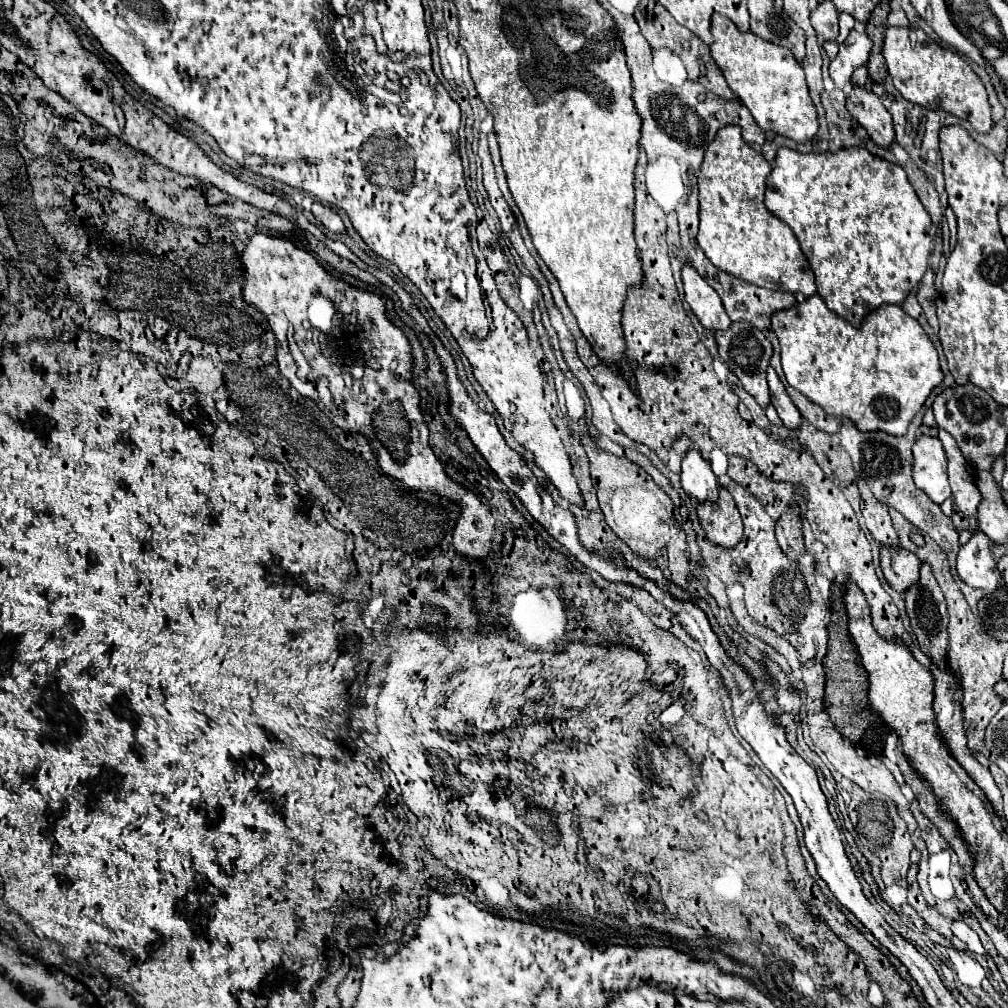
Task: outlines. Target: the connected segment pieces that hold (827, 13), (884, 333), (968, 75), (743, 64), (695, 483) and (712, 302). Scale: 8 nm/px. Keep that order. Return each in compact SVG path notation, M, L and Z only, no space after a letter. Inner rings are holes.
M821 1L817 7L811 11L811 25L817 31L817 35L825 41L835 41L839 35L839 11L831 1Z
M815 293L803 303L775 313L771 317L771 327L781 345L781 365L787 383L827 413L851 419L863 433L885 431L889 435L905 435L911 419L923 407L929 393L943 381L943 371L931 339L899 305L881 305L863 317L859 325L851 325L847 319L829 311L825 301Z
M887 27L883 57L889 67L889 77L895 89L911 103L943 109L961 119L967 119L975 131L987 133L993 125L991 109L987 101L987 91L981 77L965 63L961 55L951 49L937 45L921 29L910 27Z
M715 15L711 19L711 33L715 37L711 45L711 55L723 71L727 85L747 105L757 125L763 131L785 135L797 143L805 143L815 137L819 129L817 109L809 97L803 67L795 61L789 49L763 41L749 31L741 33L723 15Z
M689 449L681 463L681 485L689 497L695 497L699 503L715 501L719 493L719 481L711 471L709 461L701 457L699 449Z
M693 265L681 267L681 279L685 289L685 301L699 317L701 325L709 331L727 329L727 325L731 325L731 319L727 317L719 295L707 281L703 281L703 277L693 269Z

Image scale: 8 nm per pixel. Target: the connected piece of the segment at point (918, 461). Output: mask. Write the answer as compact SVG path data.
M921 435L913 445L913 481L935 503L943 503L951 497L947 481L947 457L943 445L933 435Z

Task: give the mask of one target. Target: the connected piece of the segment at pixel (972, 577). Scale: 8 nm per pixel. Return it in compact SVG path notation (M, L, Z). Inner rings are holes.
M975 529L971 539L965 545L961 545L957 555L957 573L967 585L975 589L997 589L1001 573L991 553L989 537L985 537L985 533L981 533L979 529Z

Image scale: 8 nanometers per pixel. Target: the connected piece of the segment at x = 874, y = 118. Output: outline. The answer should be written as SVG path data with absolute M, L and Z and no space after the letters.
M849 85L845 89L845 107L855 115L855 119L867 129L871 139L889 149L891 143L895 141L895 131L891 123L891 115L883 107L877 95L869 93L865 87Z

